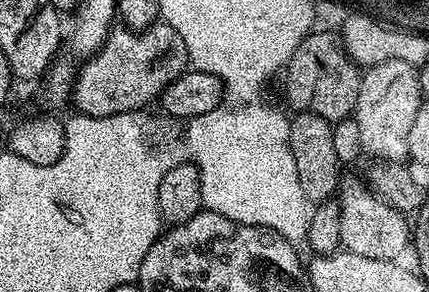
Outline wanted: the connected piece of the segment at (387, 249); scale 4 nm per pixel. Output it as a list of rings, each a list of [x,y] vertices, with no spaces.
[[[344,174],[339,180],[337,202],[341,209],[341,247],[349,253],[357,253],[357,257],[373,257],[374,259],[400,258],[399,254],[409,247],[409,219],[404,212],[393,209],[380,195],[376,195],[362,178]]]

